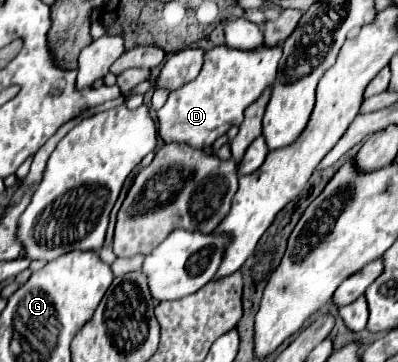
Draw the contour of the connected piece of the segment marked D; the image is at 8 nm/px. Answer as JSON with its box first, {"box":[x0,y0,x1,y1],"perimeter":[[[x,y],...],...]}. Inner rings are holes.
{"box":[158,46,282,148],"perimeter":[[[214,46],[204,54],[204,66],[200,74],[188,82],[186,86],[172,90],[166,104],[158,110],[158,134],[162,136],[164,142],[186,142],[192,148],[210,148],[214,140],[222,134],[228,132],[230,126],[240,126],[244,118],[244,108],[252,104],[266,86],[270,86],[276,78],[276,68],[278,60],[282,56],[280,46],[258,46],[254,50],[236,50],[230,46]]]}

